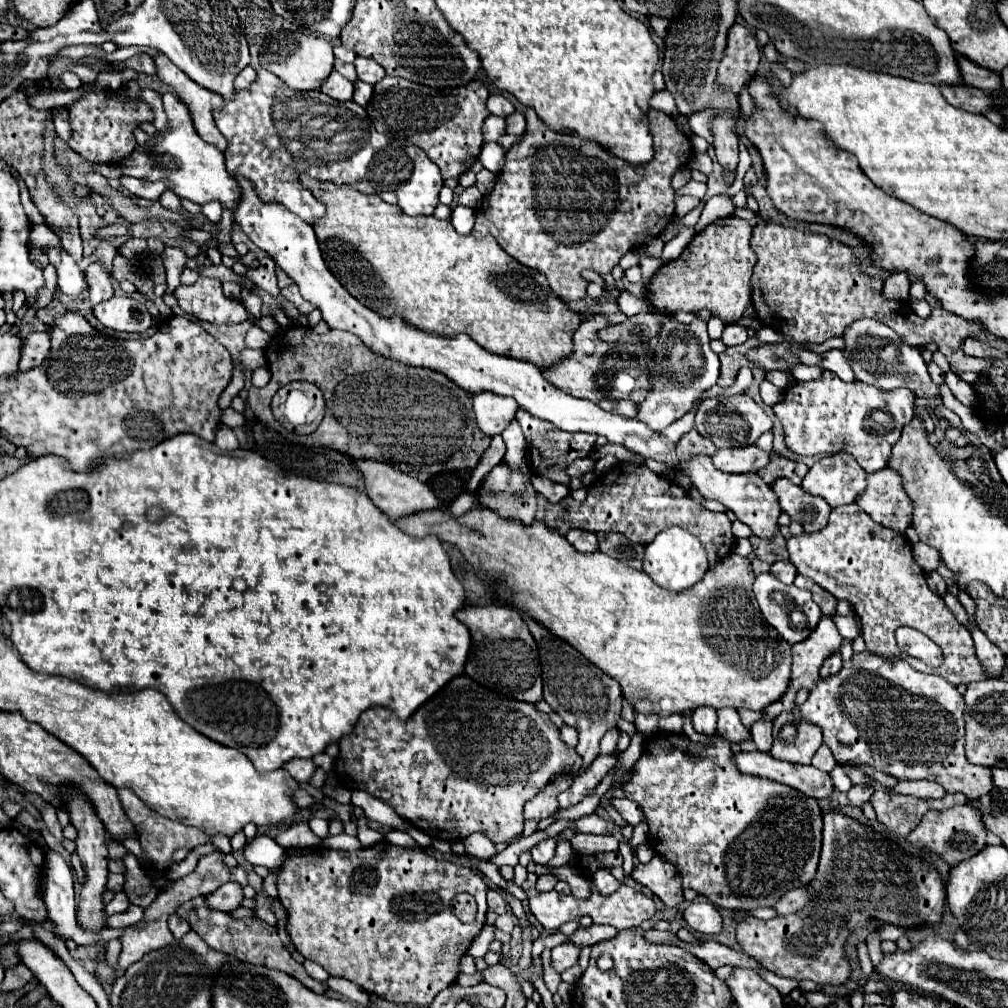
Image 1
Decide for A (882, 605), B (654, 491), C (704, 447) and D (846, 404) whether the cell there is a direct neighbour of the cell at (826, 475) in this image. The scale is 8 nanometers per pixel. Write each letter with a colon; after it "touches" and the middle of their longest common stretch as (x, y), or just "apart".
A: touches (843, 504)
B: apart
C: apart
D: touches (853, 457)

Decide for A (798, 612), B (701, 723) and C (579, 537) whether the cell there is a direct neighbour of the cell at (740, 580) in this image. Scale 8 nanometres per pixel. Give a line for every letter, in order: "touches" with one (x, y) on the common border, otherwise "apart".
A: touches (764, 617)
B: touches (706, 706)
C: touches (576, 549)

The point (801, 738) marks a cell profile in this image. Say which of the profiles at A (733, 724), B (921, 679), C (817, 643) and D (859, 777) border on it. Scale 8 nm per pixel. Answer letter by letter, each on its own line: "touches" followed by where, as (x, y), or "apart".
A: apart
B: touches (811, 723)
C: touches (784, 711)
D: apart

